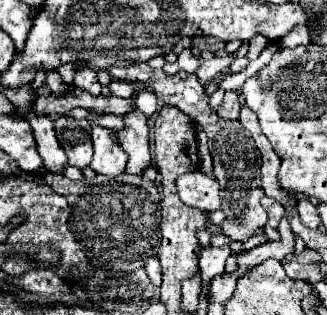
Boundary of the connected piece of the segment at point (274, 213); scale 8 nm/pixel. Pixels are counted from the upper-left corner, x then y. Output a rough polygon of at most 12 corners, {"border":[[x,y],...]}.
{"border":[[263,197],[261,205],[265,207],[267,225],[277,229],[283,213],[281,203]]}

